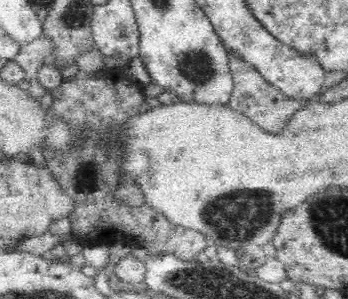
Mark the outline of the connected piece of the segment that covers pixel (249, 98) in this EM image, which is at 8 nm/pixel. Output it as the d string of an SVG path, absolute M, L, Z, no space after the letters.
M229 51L229 65L232 71L232 80L234 89L228 105L234 110L245 115L254 125L261 127L269 133L282 134L287 131L287 126L291 125L291 117L309 106L313 100L295 100L285 96L279 88L265 80L265 77L259 73L257 67L252 63L247 63L238 52Z

